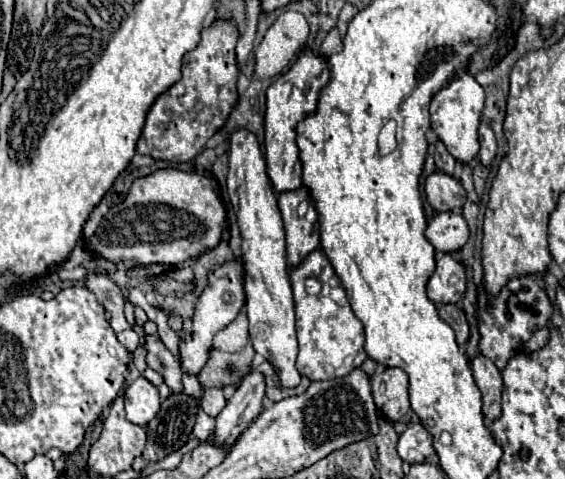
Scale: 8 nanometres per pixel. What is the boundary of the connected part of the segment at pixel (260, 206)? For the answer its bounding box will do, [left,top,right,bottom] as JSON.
[227,129,301,387]

